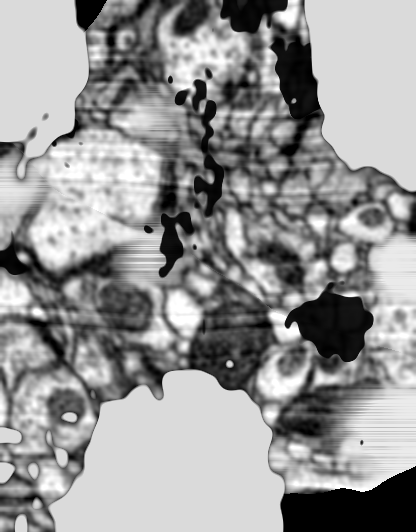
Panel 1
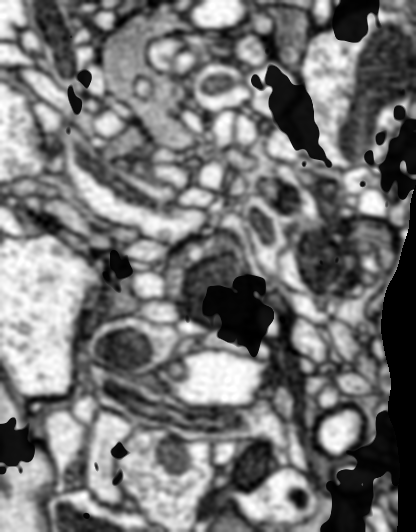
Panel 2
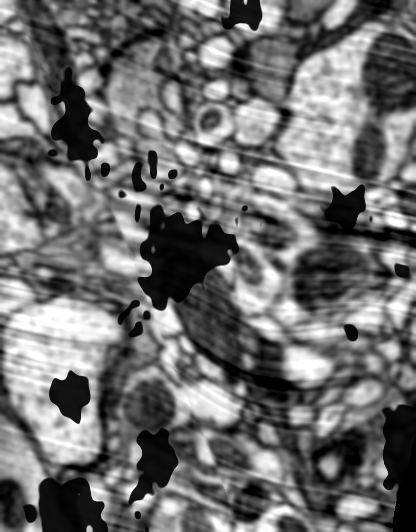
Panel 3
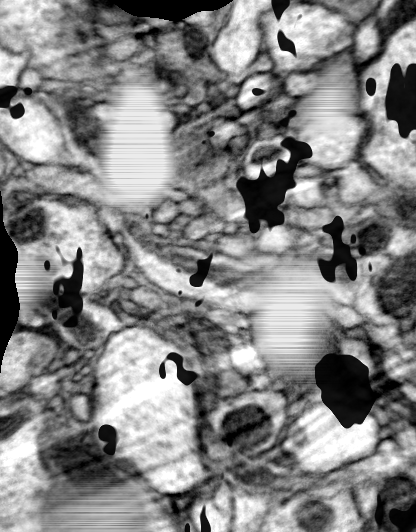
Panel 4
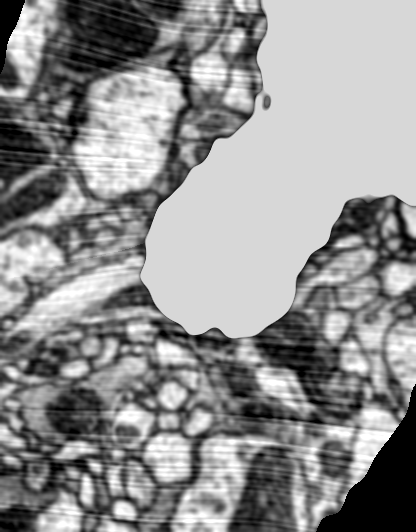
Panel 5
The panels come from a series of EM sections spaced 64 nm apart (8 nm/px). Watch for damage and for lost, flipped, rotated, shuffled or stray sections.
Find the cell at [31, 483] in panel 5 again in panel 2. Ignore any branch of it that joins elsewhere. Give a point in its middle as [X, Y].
[112, 0]

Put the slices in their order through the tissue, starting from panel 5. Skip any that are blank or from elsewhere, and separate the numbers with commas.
5, 4, 2, 3, 1

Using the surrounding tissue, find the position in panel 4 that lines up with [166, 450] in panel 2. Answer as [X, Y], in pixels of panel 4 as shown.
[309, 516]

